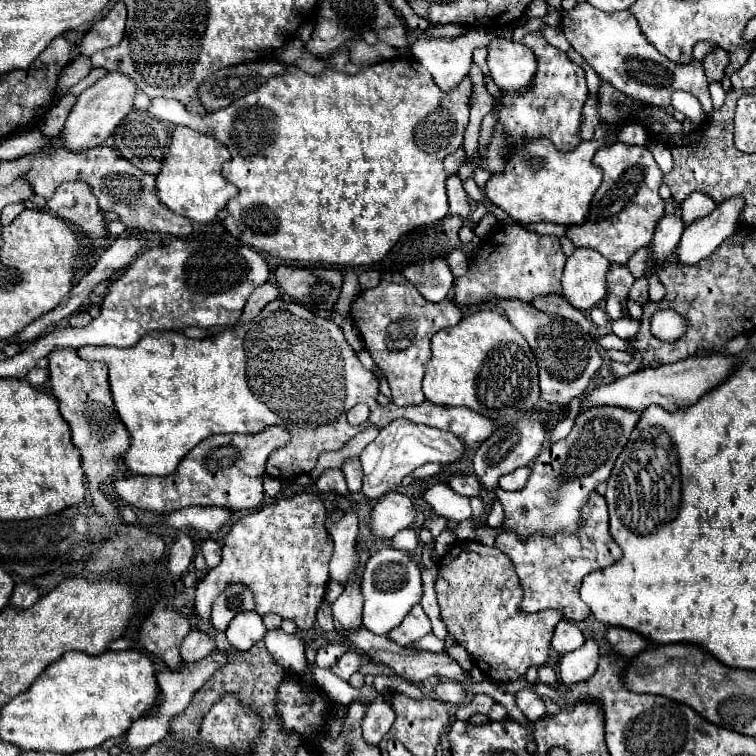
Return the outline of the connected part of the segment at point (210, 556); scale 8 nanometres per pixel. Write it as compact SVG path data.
M205 540L201 544L201 554L203 554L205 564L209 568L215 568L221 562L221 546L217 542L213 542L213 540Z

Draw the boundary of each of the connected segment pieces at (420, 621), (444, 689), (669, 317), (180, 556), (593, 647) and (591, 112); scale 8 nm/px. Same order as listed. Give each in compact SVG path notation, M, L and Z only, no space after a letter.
M419 604L415 606L415 610L411 610L411 614L407 614L407 618L401 622L399 628L389 632L389 638L399 646L409 646L429 632L431 632L431 622Z
M439 682L435 686L435 694L441 702L451 702L451 704L461 704L465 698L465 690L461 688L459 682Z
M659 310L651 318L651 332L662 341L675 341L687 332L687 320L675 310Z
M179 536L172 545L167 556L167 566L171 574L181 574L187 570L195 555L194 543L189 536Z
M587 640L579 650L573 650L571 654L565 654L559 662L559 680L565 686L571 686L575 682L589 680L599 662L599 648L595 640Z
M589 94L585 106L583 106L583 118L581 118L581 140L591 140L593 138L593 128L599 124L599 103L595 94Z

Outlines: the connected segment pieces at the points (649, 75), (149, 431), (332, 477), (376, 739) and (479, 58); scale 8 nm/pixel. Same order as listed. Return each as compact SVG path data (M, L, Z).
M581 2L573 10L563 12L561 26L569 44L585 58L585 62L599 74L599 78L613 84L619 92L645 104L669 106L671 94L677 90L685 90L699 98L705 112L713 112L713 104L709 98L709 82L703 74L703 62L693 60L685 66L675 64L663 54L659 54L655 46L651 46L643 38L637 20L629 10L607 14L595 10L587 2Z
M283 298L269 302L249 324L233 326L203 340L187 338L181 332L151 332L133 348L83 346L77 352L83 360L107 364L117 416L127 426L131 436L131 446L123 454L123 462L133 474L143 476L169 476L191 448L213 434L259 434L267 426L283 426L289 430L291 438L269 456L265 470L277 480L297 478L314 469L321 452L341 450L349 438L359 432L359 428L351 426L345 418L347 410L359 402L365 402L371 408L369 418L375 418L375 428L383 428L395 418L407 418L431 428L451 430L457 438L463 438L467 450L477 448L477 444L481 444L497 428L489 418L483 418L467 408L443 408L433 402L407 408L399 408L395 404L379 406L375 400L379 394L379 382L375 374L359 362L341 328L329 318L321 318L295 302L285 302Z
M327 468L321 472L321 476L317 478L317 488L321 492L337 492L337 494L347 494L347 484L345 484L345 476L339 468Z
M379 694L367 708L367 714L363 718L363 738L371 744L379 744L381 738L389 732L389 728L395 722L395 712L391 708L391 702L387 696Z
M486 47L477 48L474 50L473 62L481 68L484 84L485 84L486 79L491 76L490 71L487 66L486 58L487 58Z

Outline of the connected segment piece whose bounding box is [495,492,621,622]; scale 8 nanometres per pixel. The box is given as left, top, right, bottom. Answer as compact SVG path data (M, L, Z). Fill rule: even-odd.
M591 492L589 500L581 508L581 530L577 534L557 534L549 544L545 544L545 534L537 532L531 536L519 536L513 530L499 530L495 534L495 546L511 558L523 586L521 610L539 612L539 610L563 610L563 620L581 622L591 610L579 598L579 586L583 576L603 570L619 560L619 546L611 542L611 534L601 528L607 528L607 504L605 498L597 492Z

